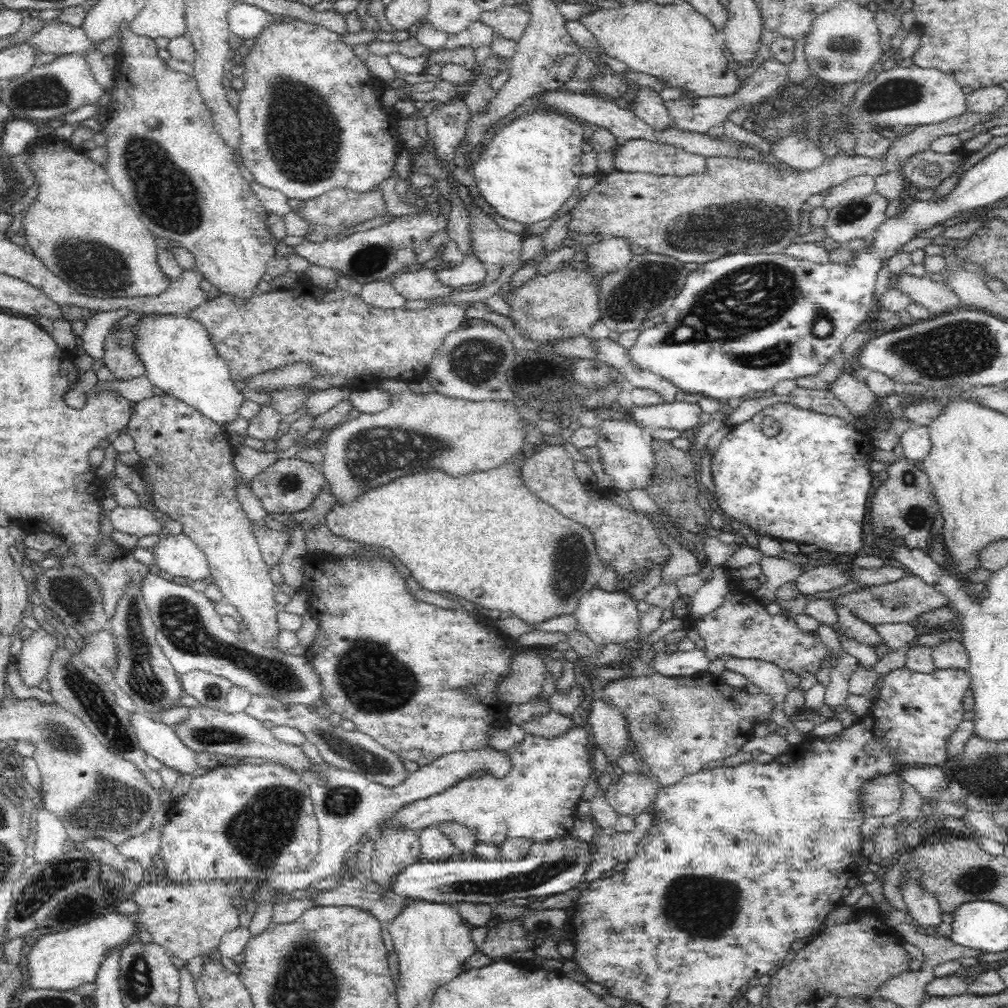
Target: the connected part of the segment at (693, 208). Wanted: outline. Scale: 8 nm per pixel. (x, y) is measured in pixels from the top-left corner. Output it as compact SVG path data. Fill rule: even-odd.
M964 112L960 116L952 116L948 120L936 124L924 124L924 126L900 130L897 131L894 140L884 137L890 141L890 146L882 157L870 158L854 155L846 158L838 155L834 158L834 162L825 160L824 164L818 166L814 171L795 171L794 174L776 171L770 175L765 166L759 166L754 162L741 164L741 162L728 158L708 158L709 171L705 175L677 177L614 170L613 173L608 173L598 180L588 194L572 209L573 219L570 221L569 228L580 233L595 226L599 230L600 239L610 236L625 236L645 247L650 253L668 255L684 264L686 262L702 264L736 253L780 254L783 248L796 241L796 232L800 226L800 204L812 194L819 194L824 189L832 188L831 185L842 184L847 178L860 174L878 176L879 174L902 172L910 158L930 150L930 145L934 140L948 136L948 134L958 134L984 118L986 115Z

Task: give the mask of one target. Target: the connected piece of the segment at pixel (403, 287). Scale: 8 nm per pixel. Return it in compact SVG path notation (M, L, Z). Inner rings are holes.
M415 267L394 276L391 285L408 301L448 295L450 287L443 285L439 277L428 268Z

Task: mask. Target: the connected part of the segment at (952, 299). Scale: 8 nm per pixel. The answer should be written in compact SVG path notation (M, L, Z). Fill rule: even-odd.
M902 270L893 276L890 287L900 291L911 303L921 304L934 314L952 312L963 307L956 294L928 274L914 276Z

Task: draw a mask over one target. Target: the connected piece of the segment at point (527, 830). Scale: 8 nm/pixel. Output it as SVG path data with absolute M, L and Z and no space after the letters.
M570 724L558 734L525 734L522 742L510 746L508 750L498 751L510 768L507 774L498 777L491 768L482 766L458 783L448 786L446 790L432 794L420 800L405 804L395 814L405 824L420 830L430 824L456 823L466 826L474 832L474 836L484 845L500 845L510 837L529 838L531 842L544 842L573 830L573 822L577 818L578 802L582 800L584 786L589 784L595 776L593 761L590 759L590 742L588 742L586 727Z

